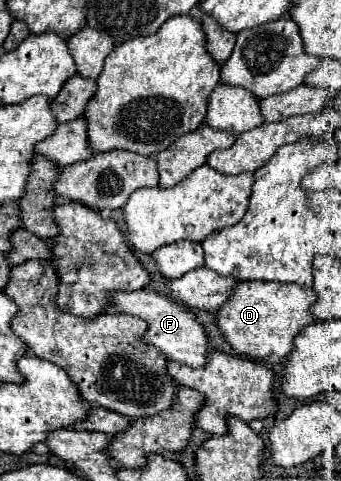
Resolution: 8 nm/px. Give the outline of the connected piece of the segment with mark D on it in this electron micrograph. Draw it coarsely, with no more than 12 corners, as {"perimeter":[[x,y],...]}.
{"perimeter":[[239,282],[215,312],[245,358],[285,358],[313,290]]}

